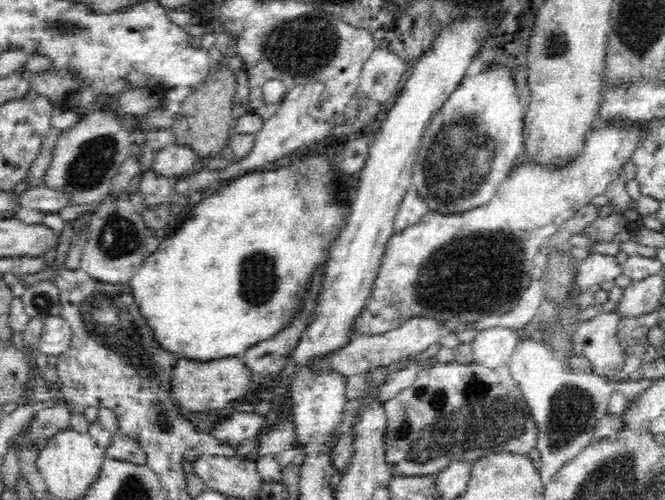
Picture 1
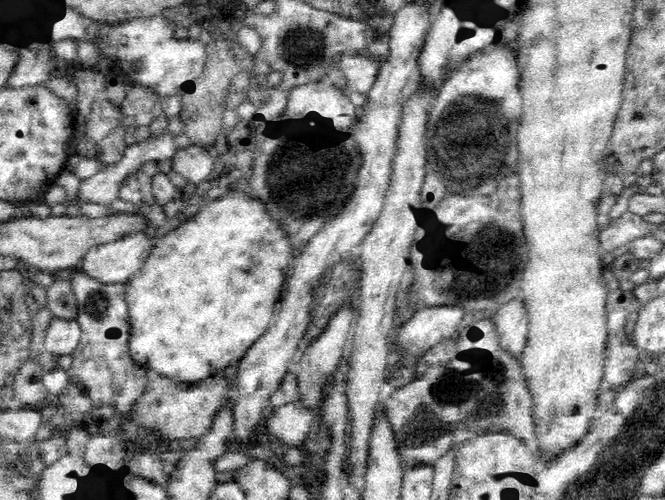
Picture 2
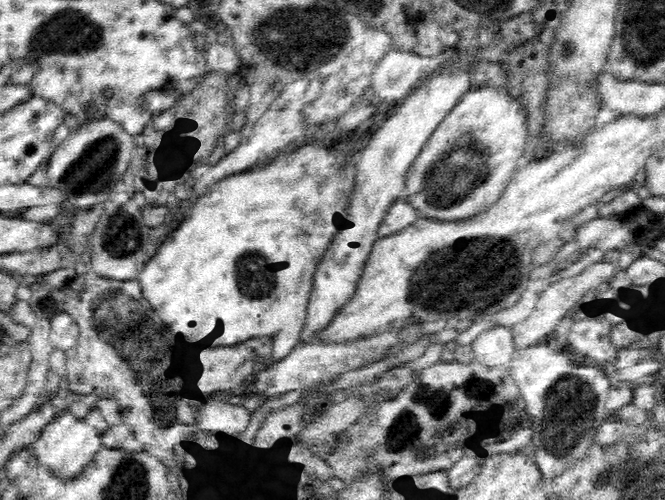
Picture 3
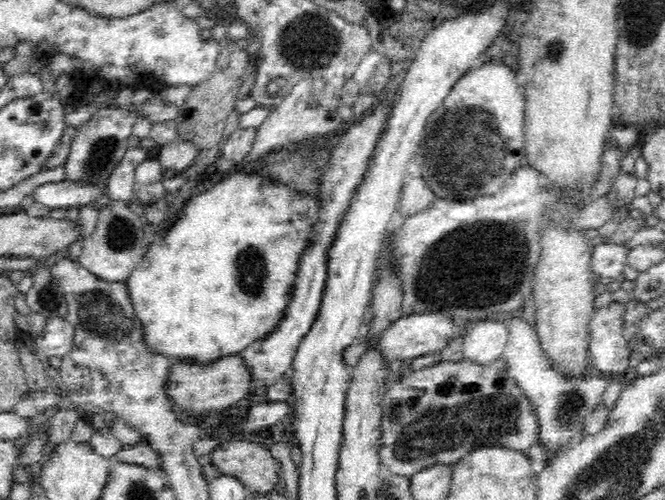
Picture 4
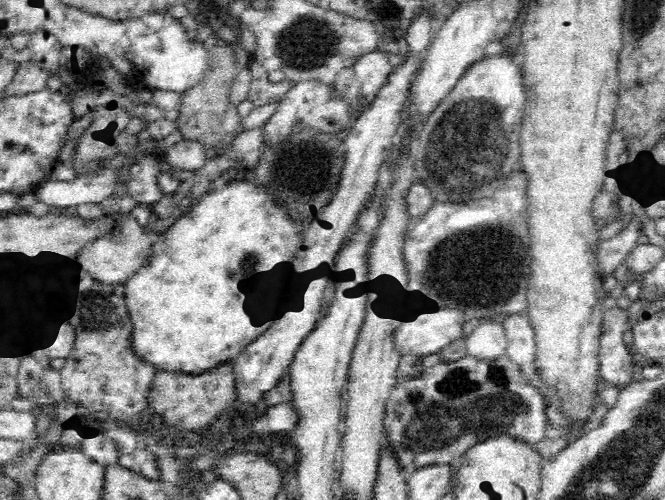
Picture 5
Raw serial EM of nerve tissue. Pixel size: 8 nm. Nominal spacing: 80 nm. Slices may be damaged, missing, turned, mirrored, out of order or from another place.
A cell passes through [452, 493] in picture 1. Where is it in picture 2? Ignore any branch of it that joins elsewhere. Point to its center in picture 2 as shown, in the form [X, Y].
[415, 493]

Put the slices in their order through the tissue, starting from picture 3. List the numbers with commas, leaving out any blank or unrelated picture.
3, 1, 4, 5, 2

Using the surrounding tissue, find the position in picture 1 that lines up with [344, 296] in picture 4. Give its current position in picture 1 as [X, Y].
[347, 300]

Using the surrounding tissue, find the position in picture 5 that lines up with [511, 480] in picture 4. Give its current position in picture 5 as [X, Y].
[517, 475]

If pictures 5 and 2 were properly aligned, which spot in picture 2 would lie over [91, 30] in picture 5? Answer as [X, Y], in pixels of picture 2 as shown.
[78, 29]

